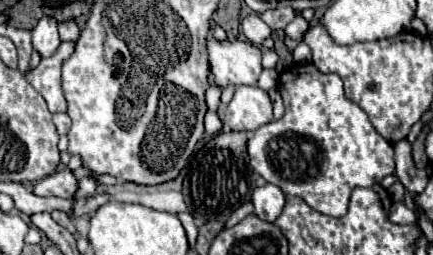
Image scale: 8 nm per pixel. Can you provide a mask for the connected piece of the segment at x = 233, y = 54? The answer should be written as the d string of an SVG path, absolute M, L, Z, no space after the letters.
M211 37L209 39L209 63L211 63L213 81L219 87L227 87L229 83L233 83L233 85L257 85L259 69L263 69L261 67L261 49L249 41L217 41Z

